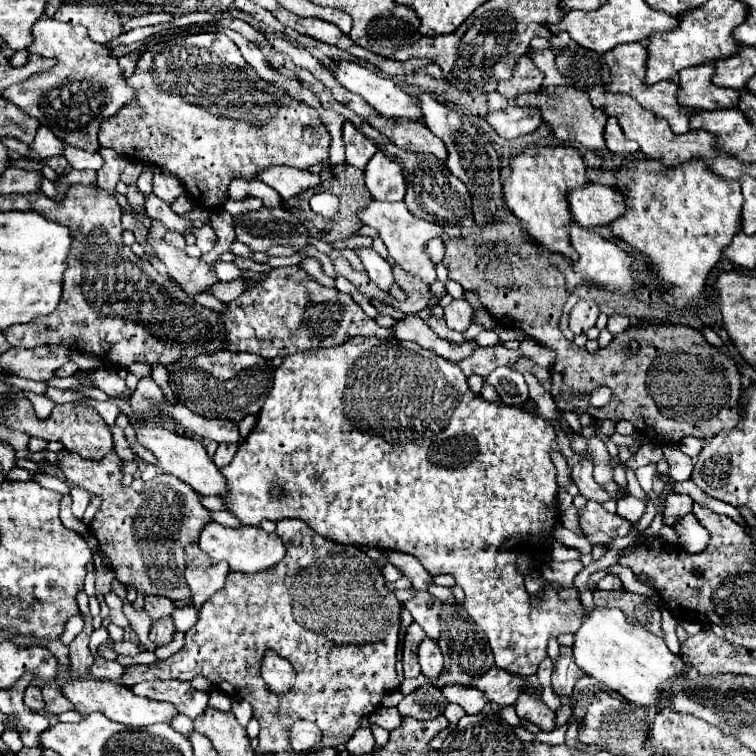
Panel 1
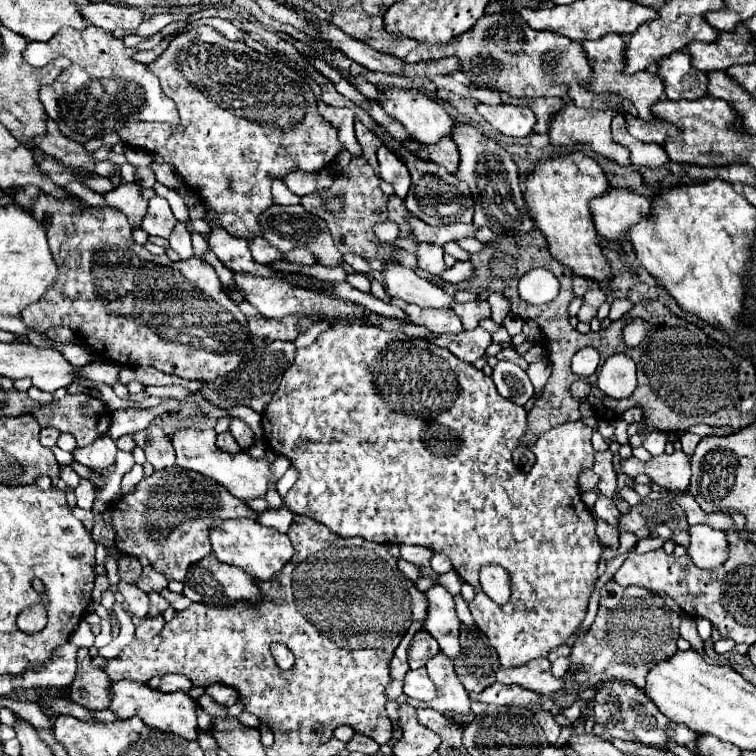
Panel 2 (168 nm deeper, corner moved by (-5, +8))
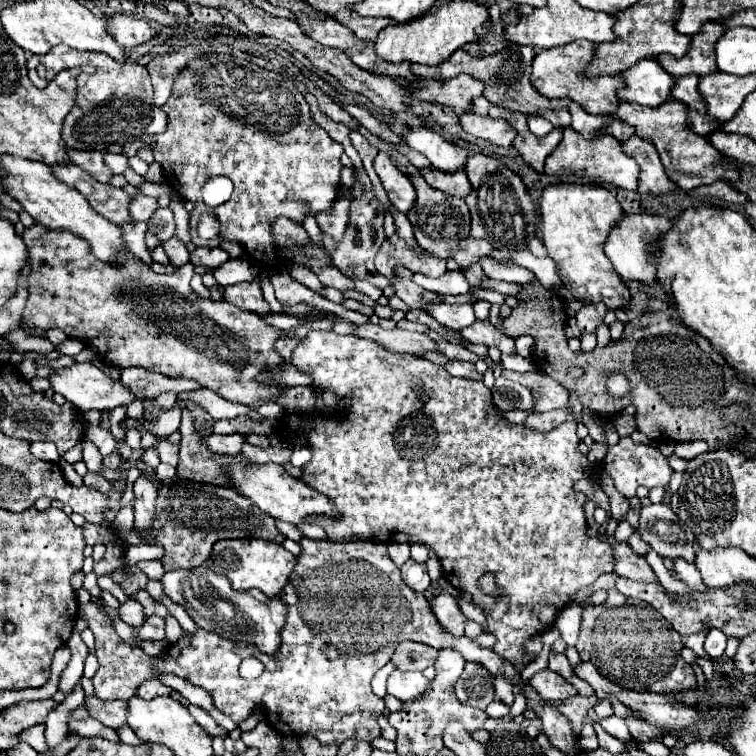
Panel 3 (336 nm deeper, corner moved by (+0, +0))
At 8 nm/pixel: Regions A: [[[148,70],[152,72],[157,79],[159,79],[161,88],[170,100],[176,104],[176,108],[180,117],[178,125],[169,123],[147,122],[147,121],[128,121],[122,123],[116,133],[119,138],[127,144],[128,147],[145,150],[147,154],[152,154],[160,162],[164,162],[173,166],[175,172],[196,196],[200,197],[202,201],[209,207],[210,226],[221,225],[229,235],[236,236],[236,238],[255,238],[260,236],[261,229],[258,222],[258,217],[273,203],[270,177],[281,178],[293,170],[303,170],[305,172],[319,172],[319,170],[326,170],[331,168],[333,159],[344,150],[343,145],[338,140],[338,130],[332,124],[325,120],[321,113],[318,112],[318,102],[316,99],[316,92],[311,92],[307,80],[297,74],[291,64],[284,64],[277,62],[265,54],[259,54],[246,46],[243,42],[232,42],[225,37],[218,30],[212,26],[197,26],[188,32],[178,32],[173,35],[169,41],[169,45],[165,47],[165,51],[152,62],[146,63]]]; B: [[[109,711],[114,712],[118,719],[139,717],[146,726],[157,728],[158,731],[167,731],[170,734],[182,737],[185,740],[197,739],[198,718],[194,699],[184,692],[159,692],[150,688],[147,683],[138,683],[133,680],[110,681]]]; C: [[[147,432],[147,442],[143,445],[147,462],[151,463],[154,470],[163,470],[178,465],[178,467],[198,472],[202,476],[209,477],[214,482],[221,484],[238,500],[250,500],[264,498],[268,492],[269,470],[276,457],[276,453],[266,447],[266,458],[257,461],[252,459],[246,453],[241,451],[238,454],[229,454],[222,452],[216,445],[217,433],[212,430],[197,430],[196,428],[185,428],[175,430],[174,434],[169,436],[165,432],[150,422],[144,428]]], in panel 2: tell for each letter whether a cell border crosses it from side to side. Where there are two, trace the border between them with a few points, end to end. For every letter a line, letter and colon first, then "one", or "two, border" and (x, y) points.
A: one
B: one
C: two, border (171, 436), (171, 445), (175, 453), (176, 464)

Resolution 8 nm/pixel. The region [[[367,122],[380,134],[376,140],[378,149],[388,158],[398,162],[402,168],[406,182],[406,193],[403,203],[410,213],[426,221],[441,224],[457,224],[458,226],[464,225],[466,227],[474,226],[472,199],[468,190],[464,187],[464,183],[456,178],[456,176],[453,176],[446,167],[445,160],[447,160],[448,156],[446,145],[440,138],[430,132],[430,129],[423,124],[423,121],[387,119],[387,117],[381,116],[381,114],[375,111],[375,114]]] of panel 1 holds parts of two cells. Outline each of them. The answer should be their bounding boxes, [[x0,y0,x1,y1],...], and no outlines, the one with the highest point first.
[[367,111,447,161],[376,135,474,226]]

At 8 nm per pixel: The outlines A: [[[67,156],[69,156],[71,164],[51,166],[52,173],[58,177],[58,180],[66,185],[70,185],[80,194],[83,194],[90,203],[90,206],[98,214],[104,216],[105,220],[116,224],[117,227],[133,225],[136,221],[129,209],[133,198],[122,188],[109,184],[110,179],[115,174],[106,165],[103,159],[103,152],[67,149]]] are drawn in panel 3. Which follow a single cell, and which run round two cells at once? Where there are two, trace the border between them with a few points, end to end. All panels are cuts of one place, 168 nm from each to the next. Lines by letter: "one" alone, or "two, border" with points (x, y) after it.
A: two, border (71, 163), (78, 165), (95, 179), (108, 183)

